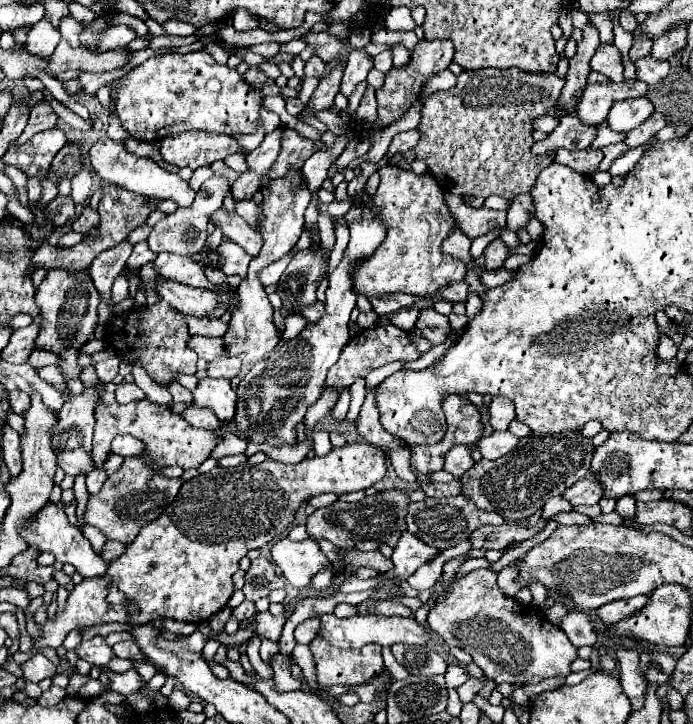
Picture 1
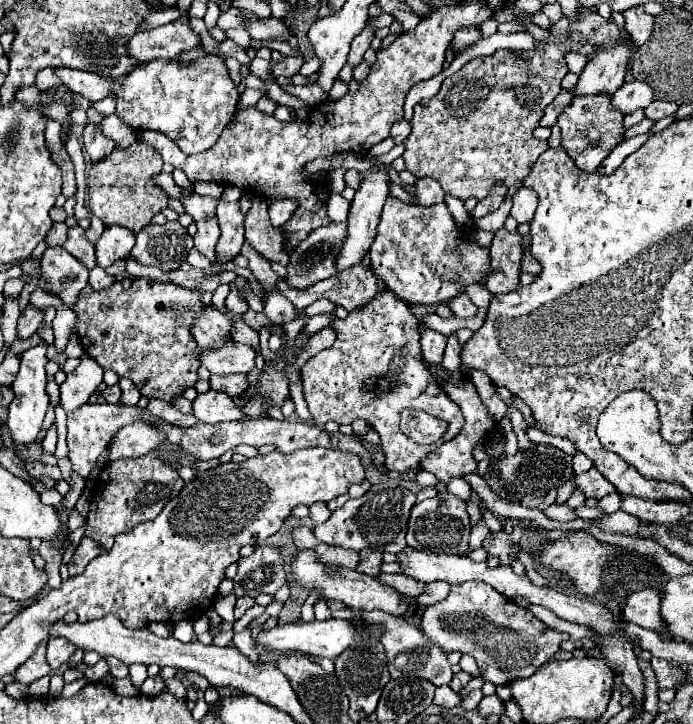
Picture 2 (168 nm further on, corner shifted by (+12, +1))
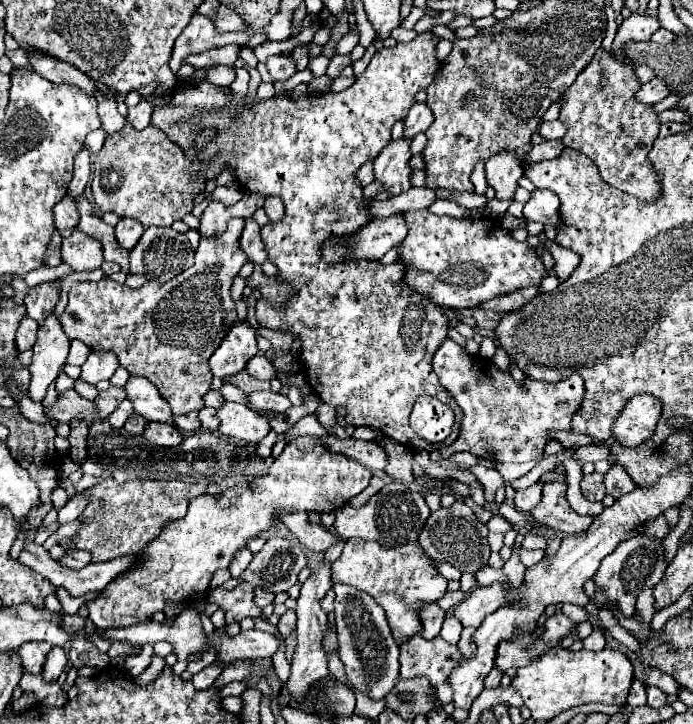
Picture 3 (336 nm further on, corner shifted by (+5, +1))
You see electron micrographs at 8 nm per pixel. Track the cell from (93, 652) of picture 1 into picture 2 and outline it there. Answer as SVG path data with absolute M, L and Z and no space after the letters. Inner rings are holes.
M50 638L48 640L48 650L46 650L46 660L52 670L58 670L62 664L68 662L68 658L74 654L76 646L64 638Z

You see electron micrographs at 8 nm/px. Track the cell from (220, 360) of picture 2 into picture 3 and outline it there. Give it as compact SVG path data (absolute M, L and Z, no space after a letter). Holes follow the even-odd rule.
M255 354L255 356L247 362L245 372L247 372L249 376L253 376L253 378L259 378L259 380L271 380L271 378L275 376L273 364L271 364L265 356L261 356L261 354Z

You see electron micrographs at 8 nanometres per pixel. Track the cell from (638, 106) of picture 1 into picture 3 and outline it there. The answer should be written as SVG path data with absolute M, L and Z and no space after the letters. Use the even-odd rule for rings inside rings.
M653 78L653 80L645 82L645 84L637 90L635 100L637 100L637 102L643 102L643 104L657 104L659 100L663 100L663 98L669 96L669 94L671 94L671 92L669 92L669 88L665 86L665 82L659 80L659 78Z

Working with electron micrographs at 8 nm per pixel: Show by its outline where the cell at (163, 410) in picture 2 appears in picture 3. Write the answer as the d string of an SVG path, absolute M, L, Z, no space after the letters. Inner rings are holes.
M131 376L127 386L127 398L133 402L135 406L135 414L147 418L147 420L157 420L157 422L167 422L173 424L173 412L171 406L161 398L161 394L155 390L155 386L151 382L147 382L147 378L137 378Z

